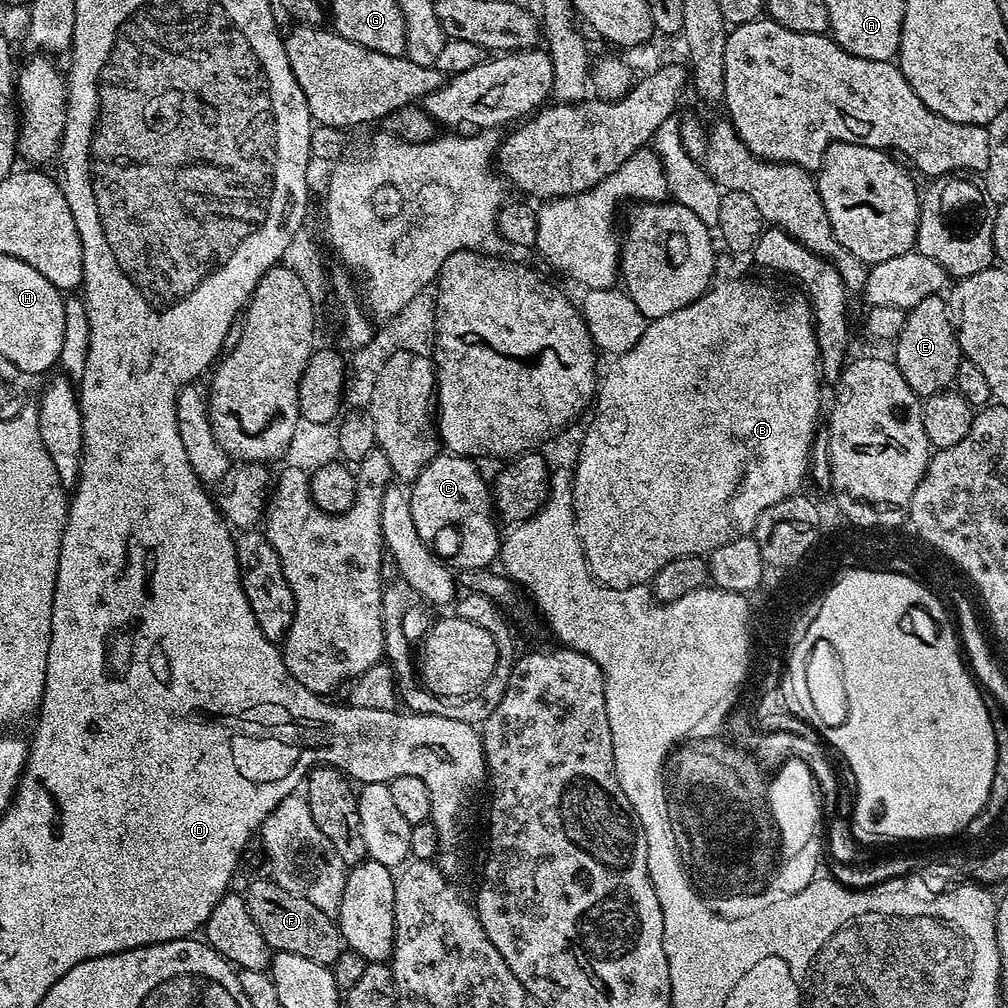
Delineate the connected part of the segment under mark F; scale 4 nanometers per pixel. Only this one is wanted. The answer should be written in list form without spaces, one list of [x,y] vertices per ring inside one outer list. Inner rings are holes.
[[[271,878],[250,881],[242,895],[246,910],[250,910],[250,918],[254,918],[258,930],[262,930],[262,938],[266,938],[269,948],[276,952],[299,954],[301,958],[310,958],[310,962],[329,966],[338,958],[342,941],[337,921],[306,898],[290,894]]]

